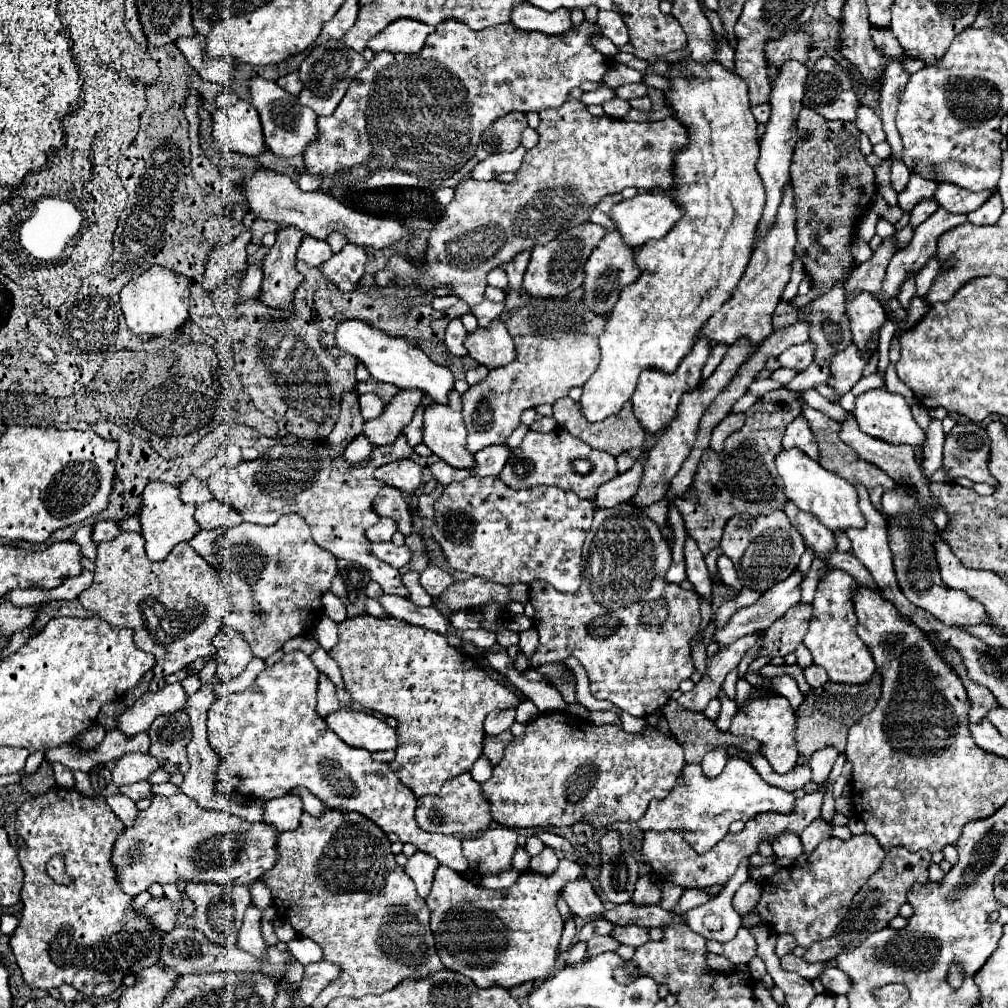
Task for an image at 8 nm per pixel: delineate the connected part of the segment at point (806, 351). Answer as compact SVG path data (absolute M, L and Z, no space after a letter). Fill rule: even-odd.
M805 342L805 344L799 344L799 346L787 348L779 356L779 362L781 362L781 366L787 366L787 368L805 370L813 362L813 354L815 354L815 344L813 342Z

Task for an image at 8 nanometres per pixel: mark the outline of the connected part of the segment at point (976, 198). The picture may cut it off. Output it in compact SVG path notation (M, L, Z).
M941 182L937 186L935 200L939 206L943 206L945 210L949 210L953 214L969 214L971 210L983 206L991 198L993 192L997 192L997 188L983 190L983 192L971 192L971 190L963 190L959 186L951 186L947 182Z

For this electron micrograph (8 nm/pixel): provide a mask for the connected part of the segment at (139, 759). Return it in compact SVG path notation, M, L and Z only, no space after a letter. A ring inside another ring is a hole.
M125 754L125 756L117 758L117 762L111 770L111 778L113 778L115 786L135 784L135 782L145 780L157 768L159 768L159 764L149 754Z

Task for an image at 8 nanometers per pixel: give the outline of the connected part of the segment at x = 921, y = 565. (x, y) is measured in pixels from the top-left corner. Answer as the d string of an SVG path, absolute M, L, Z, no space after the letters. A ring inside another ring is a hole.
M897 484L895 490L883 494L881 506L883 506L883 512L889 514L889 544L893 552L893 564L899 578L899 586L907 596L907 600L913 606L933 614L939 622L947 626L959 628L959 626L973 626L973 624L989 624L997 634L1007 636L1003 628L995 626L987 618L987 612L983 610L983 606L979 606L979 602L971 602L971 598L967 598L967 594L961 594L961 590L951 590L943 586L943 580L939 578L939 568L935 562L935 548L931 542L937 530L935 526L931 526L931 520L925 518L925 514L921 514L919 506L915 506L915 496L909 492L909 488L903 484Z

